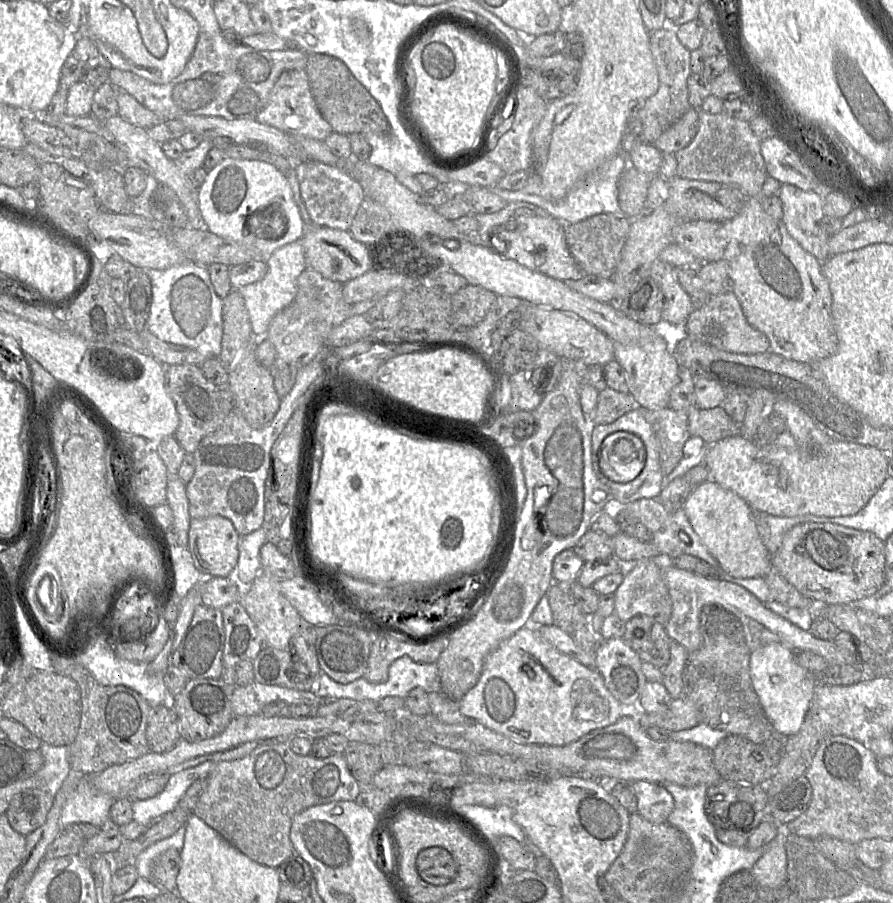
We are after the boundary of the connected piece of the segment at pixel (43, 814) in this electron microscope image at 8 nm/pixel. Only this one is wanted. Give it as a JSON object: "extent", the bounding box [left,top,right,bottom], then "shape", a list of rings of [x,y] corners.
{"extent":[6,789,54,836],"shape":[[[28,789],[16,794],[6,811],[10,826],[19,834],[27,836],[47,819],[54,797],[39,789]]]}

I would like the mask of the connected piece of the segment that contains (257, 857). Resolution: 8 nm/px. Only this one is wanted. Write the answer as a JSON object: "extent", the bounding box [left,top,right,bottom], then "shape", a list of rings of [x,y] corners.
{"extent":[194,743,361,868],"shape":[[[288,743],[259,746],[241,759],[219,762],[206,779],[207,786],[196,804],[194,815],[251,860],[271,868],[277,868],[296,852],[290,839],[295,815],[312,806],[355,801],[361,791],[361,785],[349,771],[343,754],[332,753],[324,759],[311,754],[301,756],[294,753]]]}

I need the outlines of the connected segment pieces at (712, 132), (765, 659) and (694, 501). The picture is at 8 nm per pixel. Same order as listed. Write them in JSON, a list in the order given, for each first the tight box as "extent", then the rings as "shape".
[{"extent":[676,109,768,197],"shape":[[[698,109],[698,129],[691,142],[676,152],[678,176],[690,180],[723,183],[739,189],[746,197],[760,197],[760,192],[768,174],[761,154],[761,141],[753,133],[749,122],[732,118],[725,113],[708,114]]]},{"extent":[750,643,817,737],"shape":[[[771,643],[751,652],[750,674],[754,690],[774,732],[789,737],[796,734],[813,702],[817,686],[815,677],[800,666],[791,648]]]},{"extent":[683,480,771,578],"shape":[[[708,480],[692,489],[683,509],[693,530],[722,571],[735,578],[765,577],[771,567],[770,553],[759,535],[753,510],[746,501]]]}]

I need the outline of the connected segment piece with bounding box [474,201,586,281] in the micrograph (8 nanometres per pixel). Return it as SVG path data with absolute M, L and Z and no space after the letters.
M517 201L508 202L504 208L494 213L474 215L479 223L474 241L501 257L512 259L528 269L561 281L578 280L586 275L572 256L566 243L566 225L544 209L528 202Z

